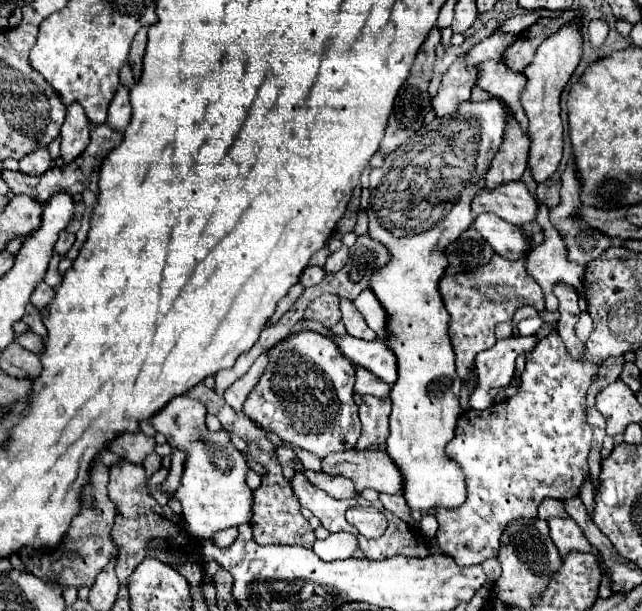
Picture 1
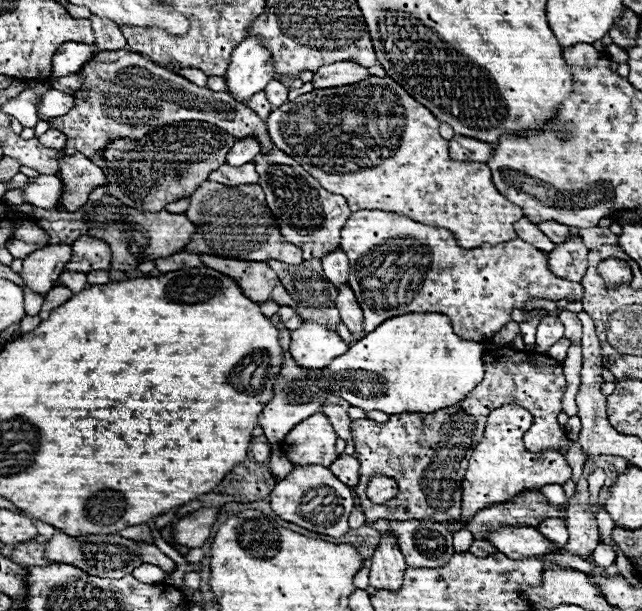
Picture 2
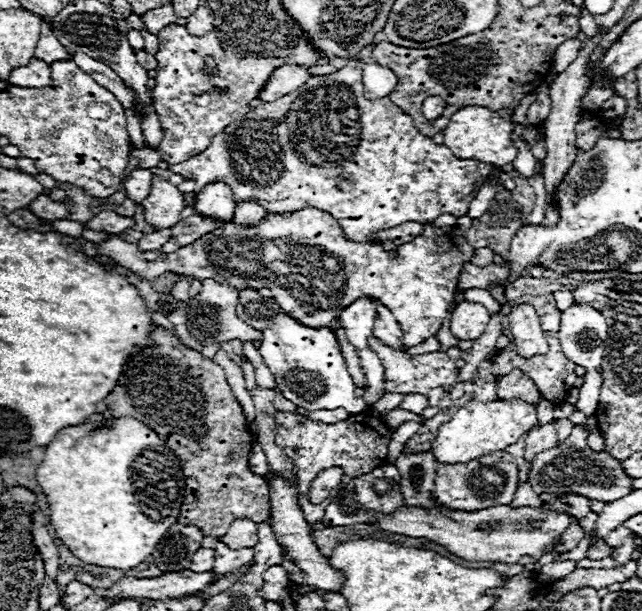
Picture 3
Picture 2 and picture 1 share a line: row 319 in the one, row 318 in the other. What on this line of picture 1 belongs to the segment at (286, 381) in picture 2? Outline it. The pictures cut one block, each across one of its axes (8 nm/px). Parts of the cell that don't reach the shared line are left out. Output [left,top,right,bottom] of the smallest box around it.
[368,100,506,512]

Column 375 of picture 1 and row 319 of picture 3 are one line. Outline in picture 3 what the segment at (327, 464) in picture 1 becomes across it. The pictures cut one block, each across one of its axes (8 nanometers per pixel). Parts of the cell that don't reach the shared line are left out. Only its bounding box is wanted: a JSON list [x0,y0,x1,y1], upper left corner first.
[450,302,490,340]

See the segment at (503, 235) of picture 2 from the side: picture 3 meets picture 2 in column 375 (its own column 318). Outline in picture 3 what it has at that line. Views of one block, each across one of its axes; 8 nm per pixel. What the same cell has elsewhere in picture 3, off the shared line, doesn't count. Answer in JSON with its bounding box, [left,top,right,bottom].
[170,60,492,242]

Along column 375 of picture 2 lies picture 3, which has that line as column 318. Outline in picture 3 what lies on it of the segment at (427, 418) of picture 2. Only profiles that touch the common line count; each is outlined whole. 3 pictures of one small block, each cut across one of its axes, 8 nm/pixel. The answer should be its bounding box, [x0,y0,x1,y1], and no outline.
[276,412,394,524]

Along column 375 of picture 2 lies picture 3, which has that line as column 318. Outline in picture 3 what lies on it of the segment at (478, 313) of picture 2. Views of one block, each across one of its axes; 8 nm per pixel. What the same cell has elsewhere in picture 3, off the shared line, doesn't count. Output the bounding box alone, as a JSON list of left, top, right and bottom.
[96,208,474,346]

